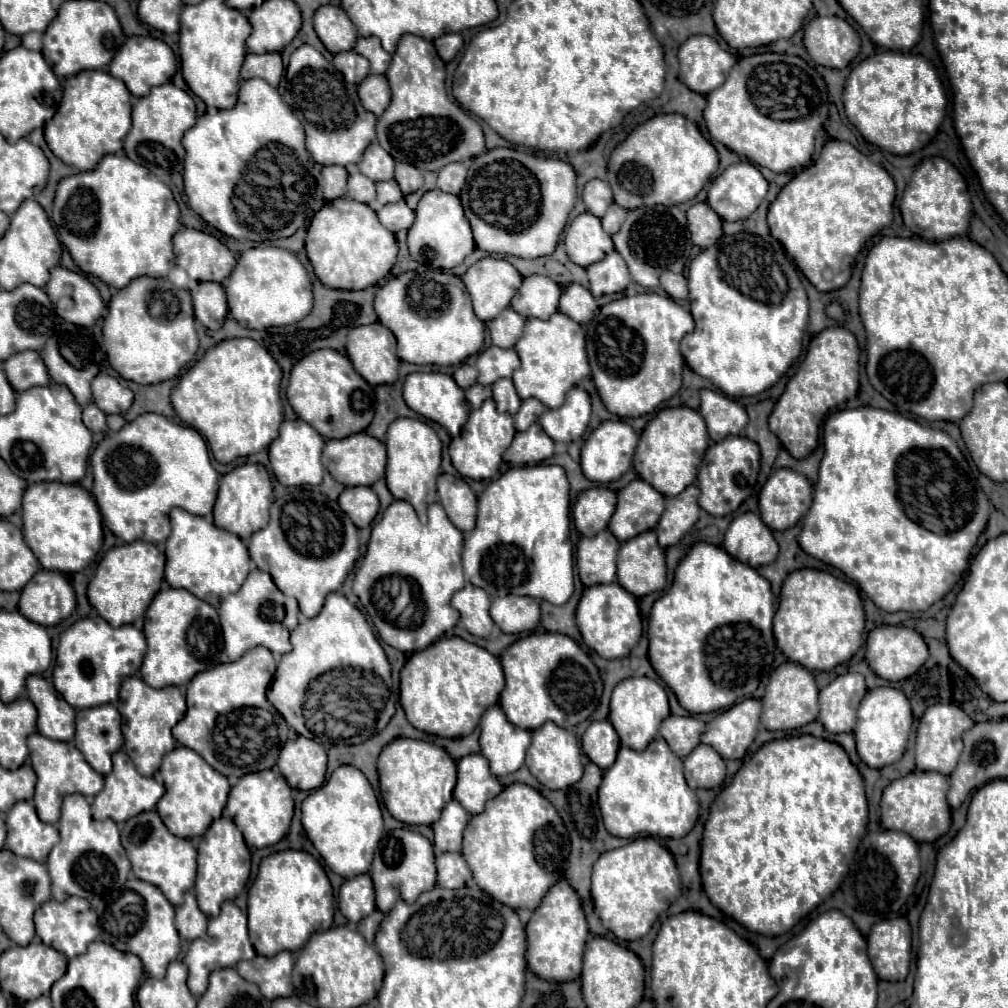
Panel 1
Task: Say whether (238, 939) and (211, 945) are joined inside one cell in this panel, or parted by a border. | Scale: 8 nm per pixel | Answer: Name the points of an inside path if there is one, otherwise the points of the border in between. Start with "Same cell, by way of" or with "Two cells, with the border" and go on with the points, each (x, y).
Same cell, by way of (224, 942)

